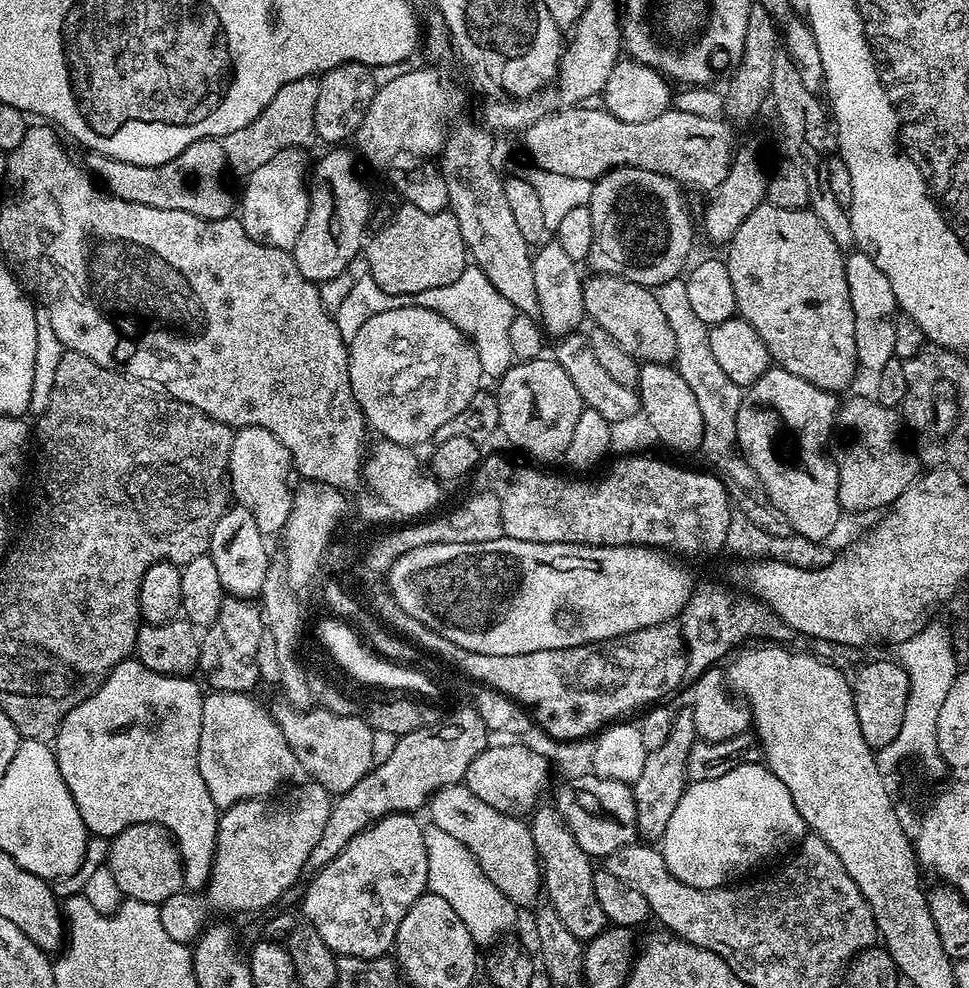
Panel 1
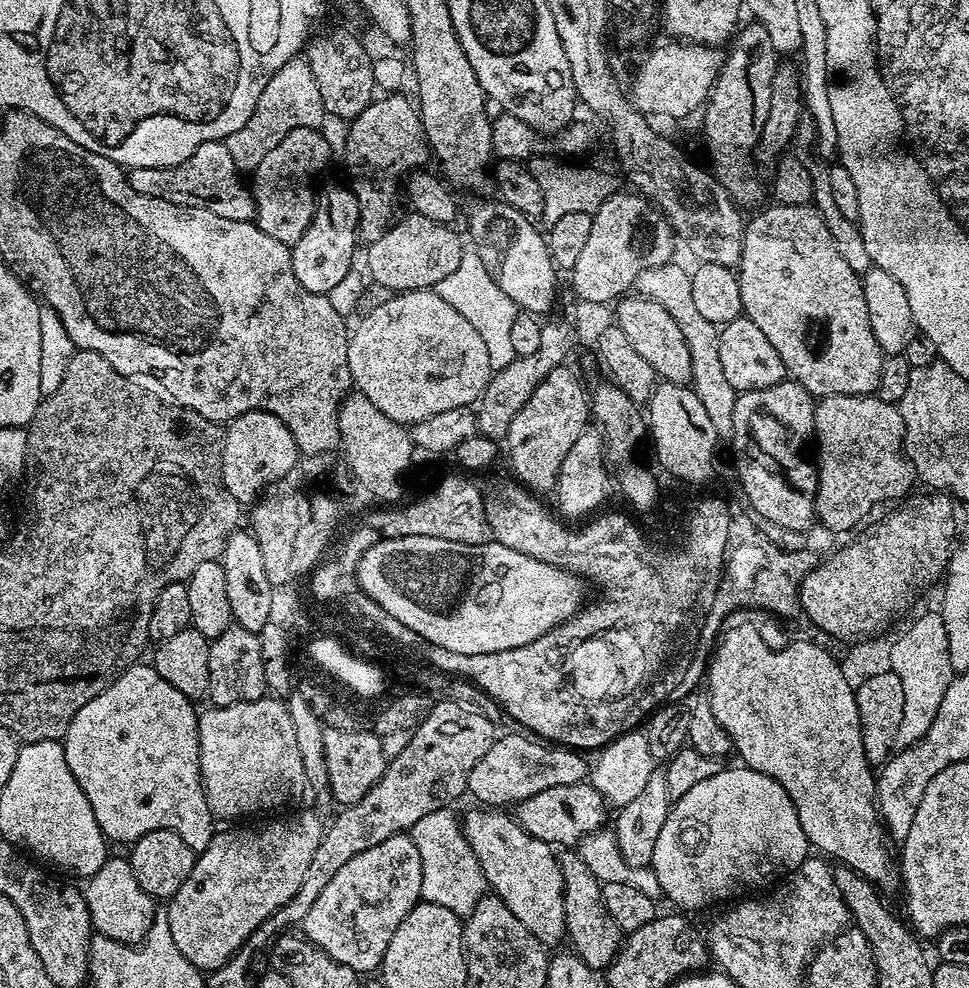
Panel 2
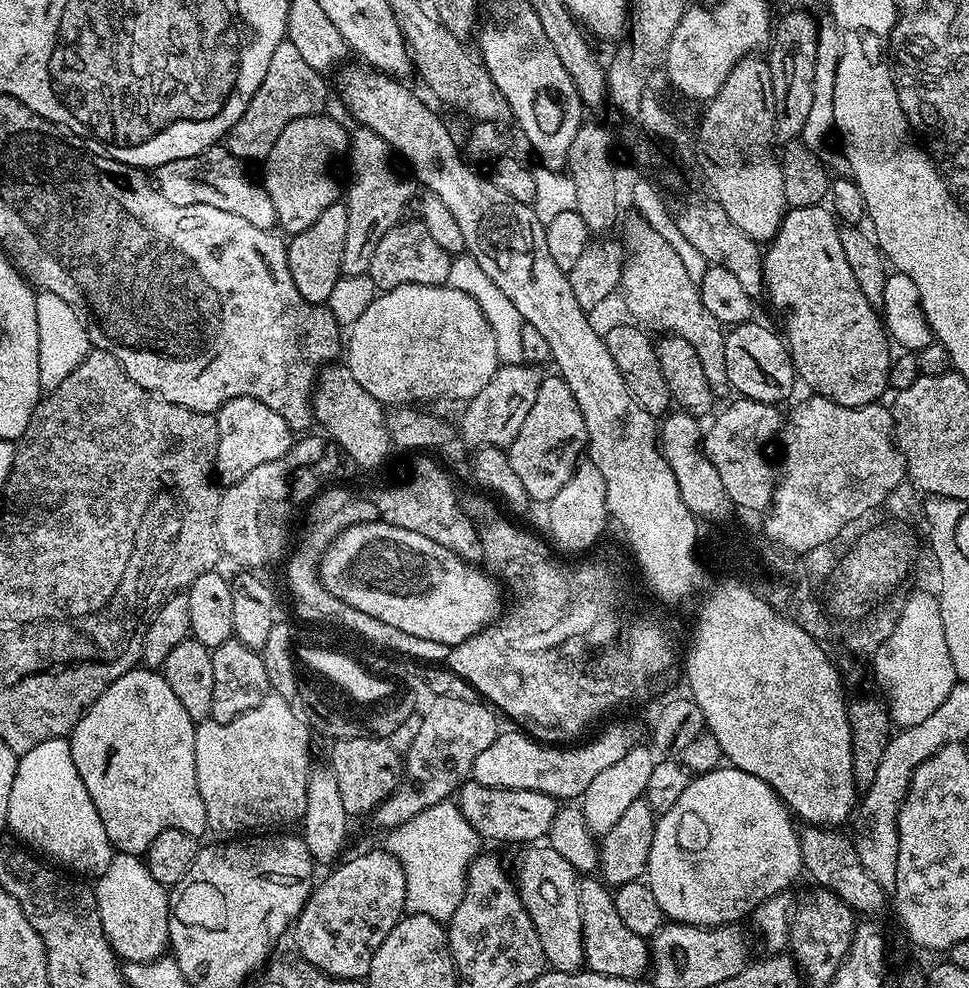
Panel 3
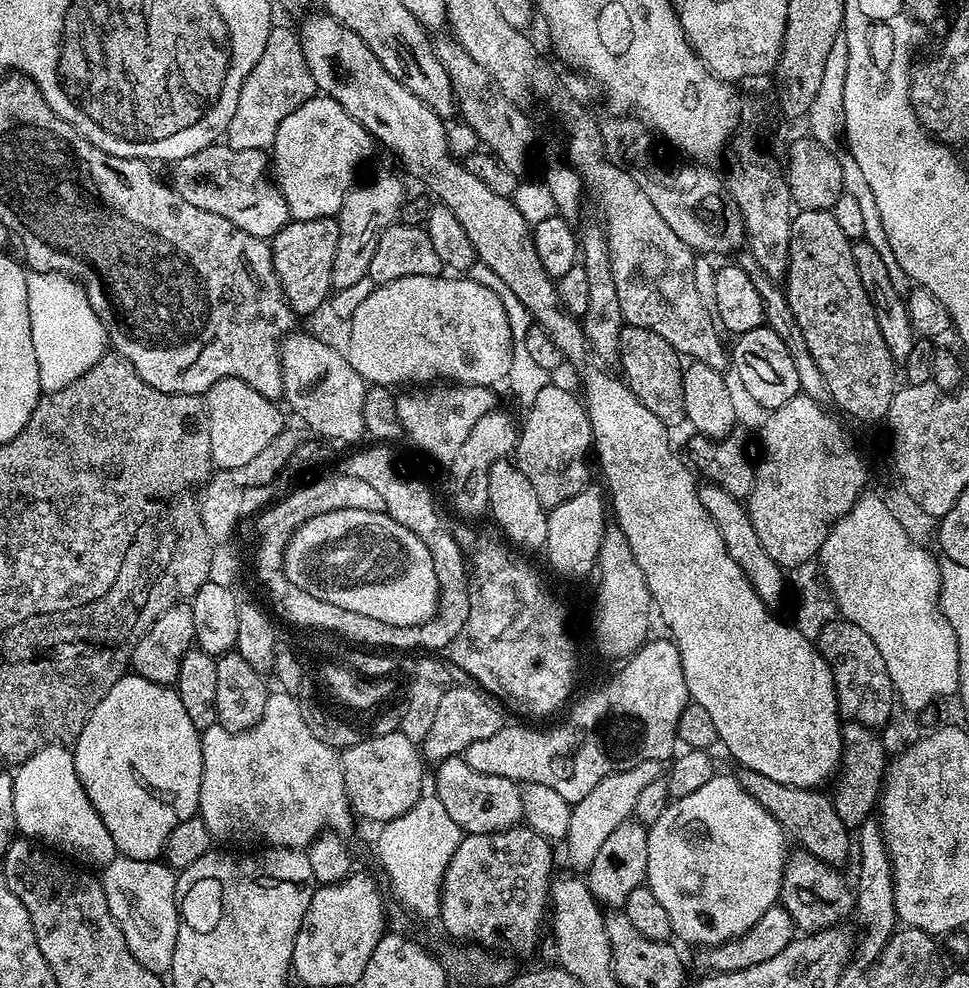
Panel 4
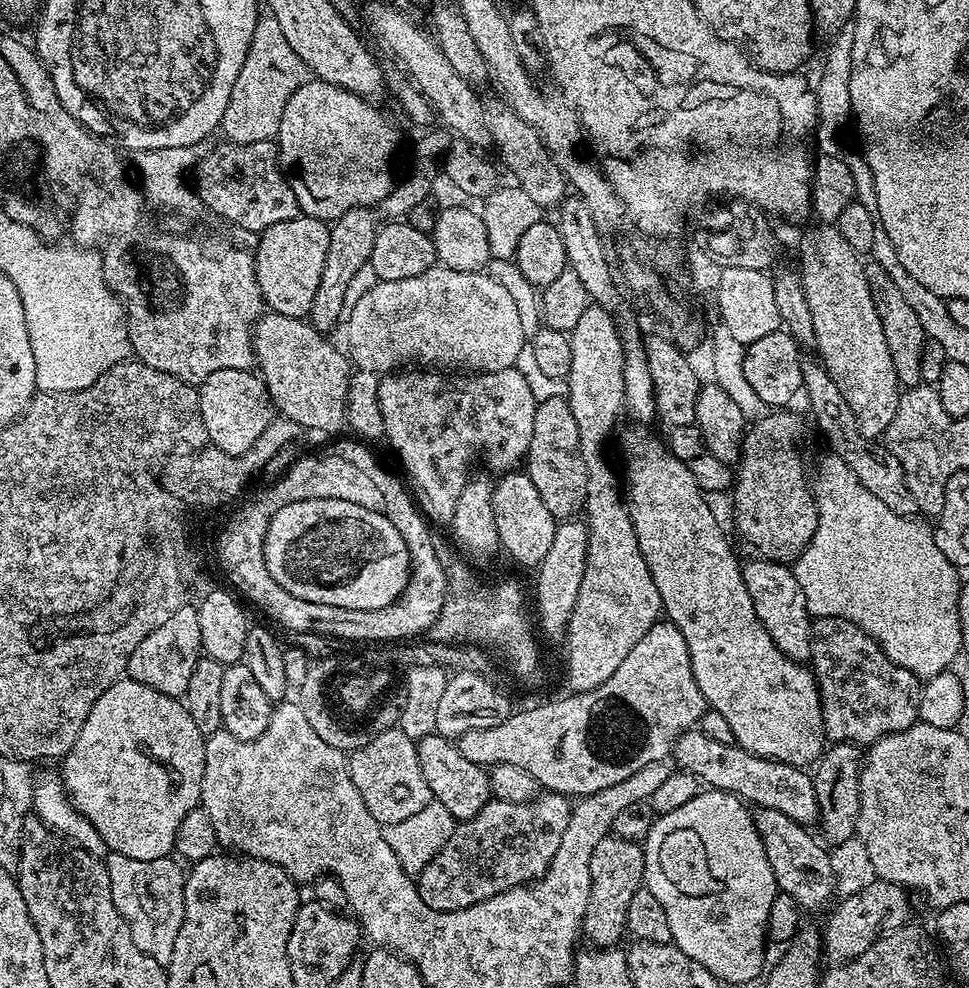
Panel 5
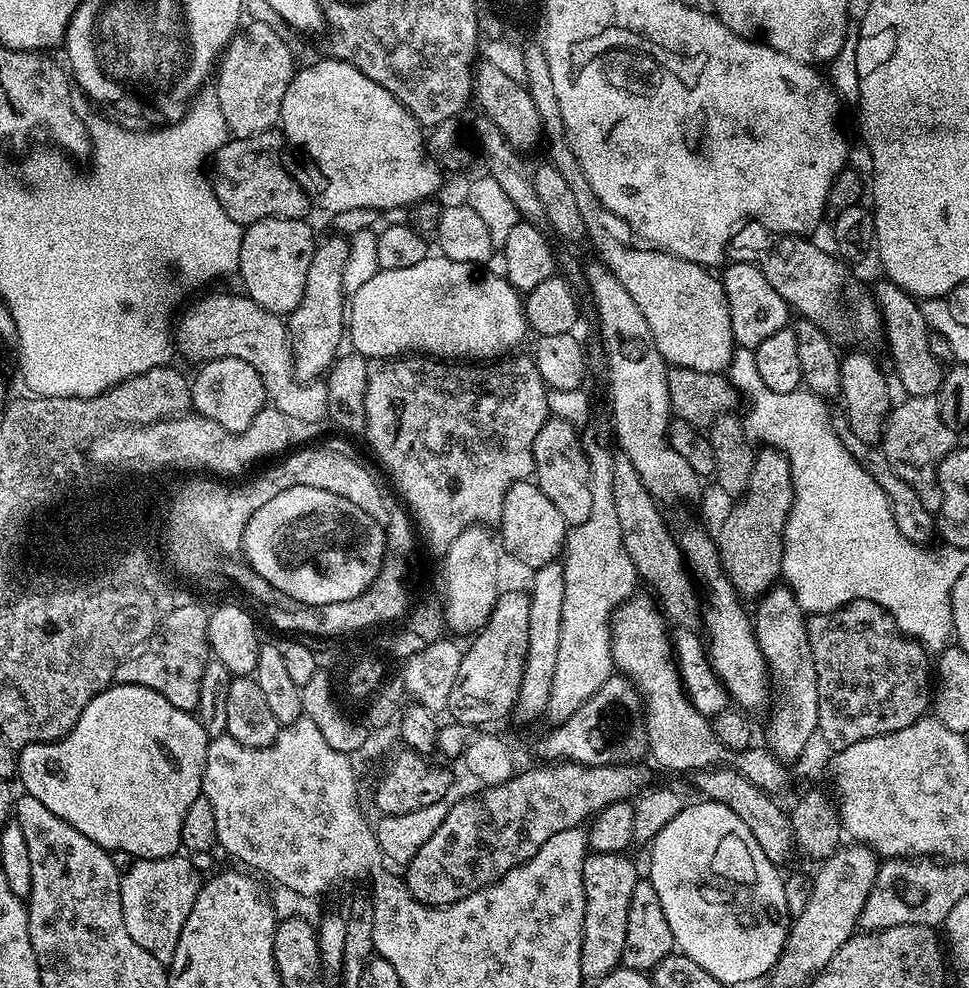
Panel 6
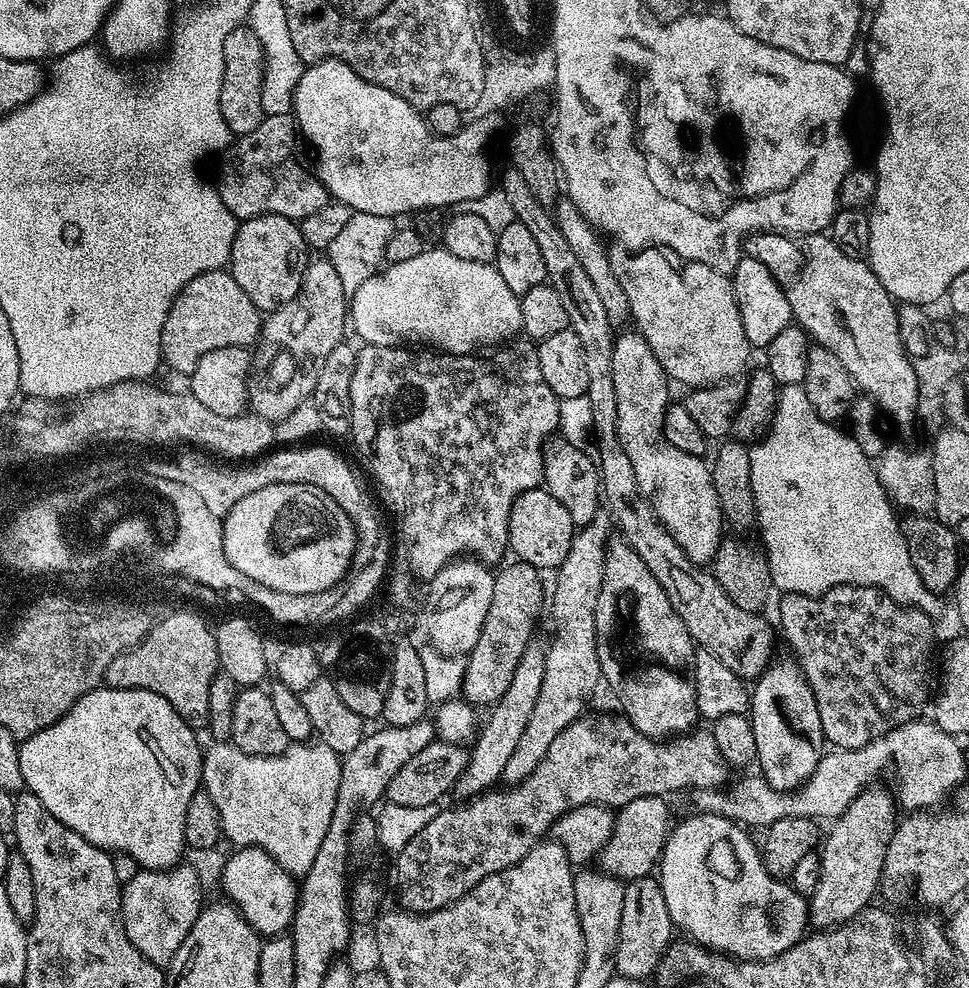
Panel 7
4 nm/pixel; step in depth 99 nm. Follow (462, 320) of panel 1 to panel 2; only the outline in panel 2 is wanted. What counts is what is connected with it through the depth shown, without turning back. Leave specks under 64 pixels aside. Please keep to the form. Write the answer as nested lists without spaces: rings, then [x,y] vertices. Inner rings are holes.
[[[465,251],[458,267],[448,277],[442,278],[434,290],[442,302],[450,302],[450,306],[454,306],[454,310],[458,310],[458,314],[462,314],[462,318],[466,318],[466,322],[478,330],[482,342],[486,342],[486,354],[490,354],[492,369],[510,366],[510,362],[516,359],[510,329],[518,309],[514,301],[506,298],[505,292],[498,290],[498,282],[486,274],[486,266],[482,266],[482,258],[478,258],[476,251]]]

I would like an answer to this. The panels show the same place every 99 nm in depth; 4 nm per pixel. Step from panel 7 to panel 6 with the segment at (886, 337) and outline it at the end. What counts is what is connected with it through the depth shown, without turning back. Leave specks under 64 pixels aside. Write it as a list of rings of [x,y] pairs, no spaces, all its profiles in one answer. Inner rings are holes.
[[[746,222],[730,238],[726,256],[729,261],[754,264],[760,268],[762,274],[766,274],[766,282],[770,282],[770,286],[774,286],[774,290],[782,294],[789,309],[796,311],[797,308],[803,319],[817,324],[837,345],[852,344],[855,340],[868,340],[875,332],[877,335],[881,331],[882,321],[875,299],[869,293],[868,296],[864,293],[862,285],[852,281],[852,276],[848,273],[849,265],[845,261],[837,258],[831,251],[823,252],[818,245],[811,244],[808,240],[811,239],[801,238],[796,234],[771,232],[763,224]]]

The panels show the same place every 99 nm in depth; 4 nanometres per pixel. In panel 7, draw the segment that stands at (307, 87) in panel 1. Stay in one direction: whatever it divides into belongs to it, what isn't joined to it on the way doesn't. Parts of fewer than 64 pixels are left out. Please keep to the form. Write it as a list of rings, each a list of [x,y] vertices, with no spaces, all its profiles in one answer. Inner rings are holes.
[[[249,26],[230,30],[226,46],[222,46],[224,69],[222,70],[222,94],[220,109],[226,126],[230,126],[233,137],[239,138],[250,134],[254,126],[264,121],[265,110],[262,104],[262,82],[264,81],[264,52],[258,35]]]

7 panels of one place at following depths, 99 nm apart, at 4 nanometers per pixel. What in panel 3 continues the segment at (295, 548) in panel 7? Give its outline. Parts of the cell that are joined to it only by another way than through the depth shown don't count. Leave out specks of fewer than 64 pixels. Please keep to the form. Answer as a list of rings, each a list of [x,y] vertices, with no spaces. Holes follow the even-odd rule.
[[[364,521],[358,525],[352,525],[346,530],[342,530],[340,534],[329,544],[328,551],[320,560],[319,565],[320,582],[323,587],[340,598],[342,602],[349,606],[354,606],[355,610],[362,610],[364,614],[368,614],[371,618],[384,622],[389,628],[393,628],[396,632],[402,634],[412,634],[417,638],[430,639],[432,642],[449,644],[455,646],[461,644],[464,640],[469,640],[474,633],[480,632],[487,628],[501,615],[500,608],[500,588],[501,585],[483,567],[477,566],[464,560],[463,557],[456,552],[451,552],[444,546],[438,546],[438,542],[430,542],[430,538],[426,534],[418,534],[414,530],[406,530],[402,526],[394,526],[384,521]]]

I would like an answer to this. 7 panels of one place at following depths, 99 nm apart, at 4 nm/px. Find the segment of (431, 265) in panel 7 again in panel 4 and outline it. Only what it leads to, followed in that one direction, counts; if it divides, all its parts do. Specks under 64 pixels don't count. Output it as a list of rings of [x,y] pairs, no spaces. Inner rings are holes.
[[[441,274],[438,276],[415,276],[414,278],[398,278],[389,284],[376,286],[366,302],[354,310],[348,328],[348,348],[346,355],[350,366],[358,370],[358,374],[369,385],[383,384],[385,386],[428,386],[433,382],[455,382],[458,384],[486,384],[496,386],[496,383],[507,381],[510,362],[512,361],[512,341],[514,339],[510,330],[510,322],[506,318],[506,310],[493,288],[482,286],[471,278],[461,278],[456,274]]]

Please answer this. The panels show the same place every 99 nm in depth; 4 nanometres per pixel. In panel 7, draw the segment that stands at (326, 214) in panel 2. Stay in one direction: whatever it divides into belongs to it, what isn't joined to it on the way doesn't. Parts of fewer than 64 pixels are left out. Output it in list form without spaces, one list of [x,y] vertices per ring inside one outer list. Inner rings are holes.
[[[255,216],[249,220],[239,221],[232,247],[230,275],[236,279],[238,286],[250,294],[257,306],[275,306],[290,302],[300,293],[304,270],[310,263],[310,249],[305,240],[301,225],[285,216]]]

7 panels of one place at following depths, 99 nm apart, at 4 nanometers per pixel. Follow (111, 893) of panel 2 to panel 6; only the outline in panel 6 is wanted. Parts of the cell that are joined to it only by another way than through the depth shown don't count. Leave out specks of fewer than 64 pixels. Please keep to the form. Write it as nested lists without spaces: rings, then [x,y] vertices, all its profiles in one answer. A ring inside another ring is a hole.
[[[184,854],[161,859],[137,859],[128,870],[125,869],[120,879],[123,922],[130,938],[166,966],[171,965],[182,926],[200,893],[202,875],[190,859]]]

